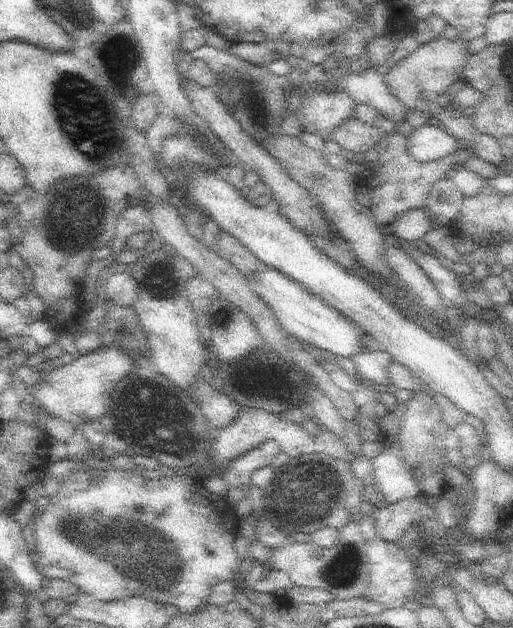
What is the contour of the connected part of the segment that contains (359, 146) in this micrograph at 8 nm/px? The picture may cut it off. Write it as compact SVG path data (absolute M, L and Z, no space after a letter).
M351 116L349 122L339 124L333 132L331 138L345 150L345 154L363 154L371 150L379 138L383 138L385 132L381 128L373 128L365 122L361 122L357 116Z

